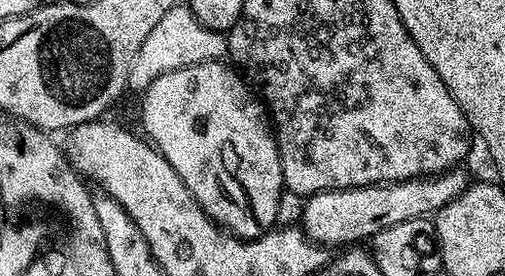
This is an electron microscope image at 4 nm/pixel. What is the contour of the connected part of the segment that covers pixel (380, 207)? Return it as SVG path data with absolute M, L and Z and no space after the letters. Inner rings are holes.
M457 166L435 176L422 176L415 180L398 180L387 184L371 184L361 188L335 188L315 192L303 201L299 223L308 239L325 250L341 246L356 246L371 241L382 230L435 214L454 198L468 189L470 177ZM339 244L344 244L340 245Z

